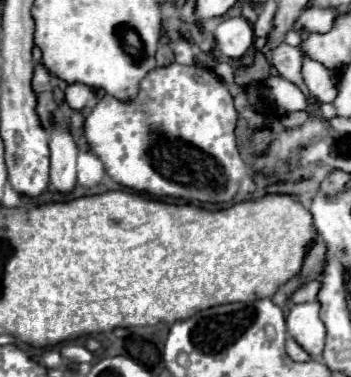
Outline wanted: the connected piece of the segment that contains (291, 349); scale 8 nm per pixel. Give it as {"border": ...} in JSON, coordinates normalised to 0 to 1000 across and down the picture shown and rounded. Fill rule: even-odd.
{"border":[[[821,894],[821,905],[815,905],[815,942],[821,942],[832,958],[883,958],[883,952],[889,952],[832,894]]]}

